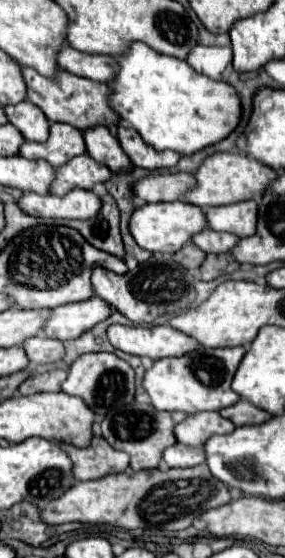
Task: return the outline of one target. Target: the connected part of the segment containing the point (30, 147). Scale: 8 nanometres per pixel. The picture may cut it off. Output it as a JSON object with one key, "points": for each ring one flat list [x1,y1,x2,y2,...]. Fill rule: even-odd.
{"points":[[51,123,51,133,45,143,25,141,19,151,27,159,47,159,55,169,81,153,87,153,83,133,65,123]]}

